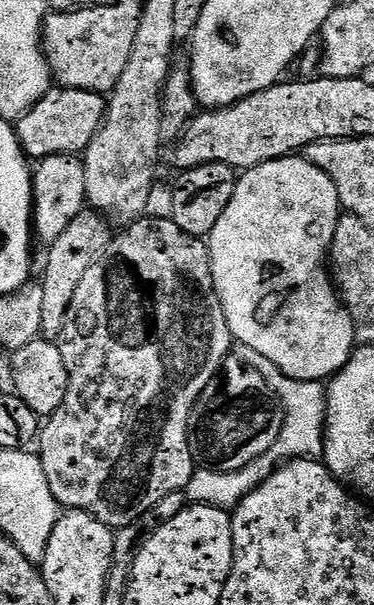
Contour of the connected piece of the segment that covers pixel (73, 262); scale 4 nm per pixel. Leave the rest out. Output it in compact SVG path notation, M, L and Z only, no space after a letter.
M85 211L78 215L47 246L48 262L44 265L42 278L42 327L41 334L48 339L59 338L64 331L64 324L70 311L70 303L74 299L74 291L78 291L78 283L82 283L82 275L90 271L90 267L106 251L112 242L114 229L111 229L109 218L99 211Z

